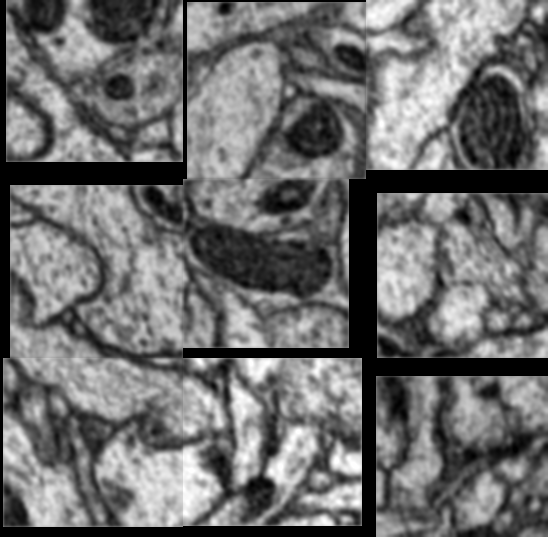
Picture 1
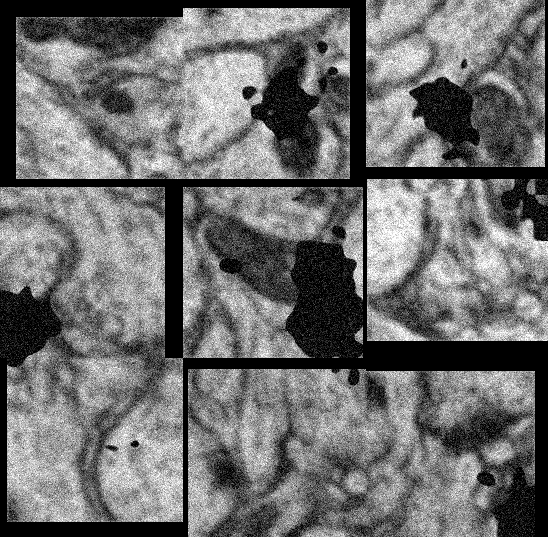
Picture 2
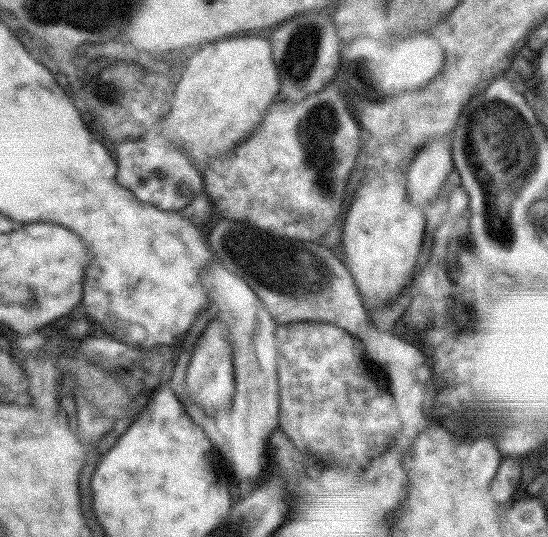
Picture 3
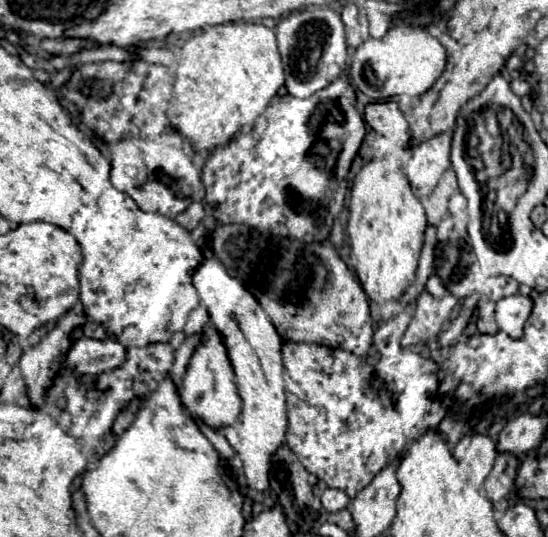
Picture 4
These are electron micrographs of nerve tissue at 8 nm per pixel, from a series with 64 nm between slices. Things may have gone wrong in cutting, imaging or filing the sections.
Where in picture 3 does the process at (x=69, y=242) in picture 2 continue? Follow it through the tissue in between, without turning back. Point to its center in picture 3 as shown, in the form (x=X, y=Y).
(x=35, y=275)

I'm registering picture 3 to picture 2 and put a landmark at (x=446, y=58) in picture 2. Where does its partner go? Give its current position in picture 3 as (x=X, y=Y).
(x=453, y=67)

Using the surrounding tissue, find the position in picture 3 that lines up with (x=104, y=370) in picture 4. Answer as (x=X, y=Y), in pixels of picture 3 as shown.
(x=108, y=370)

